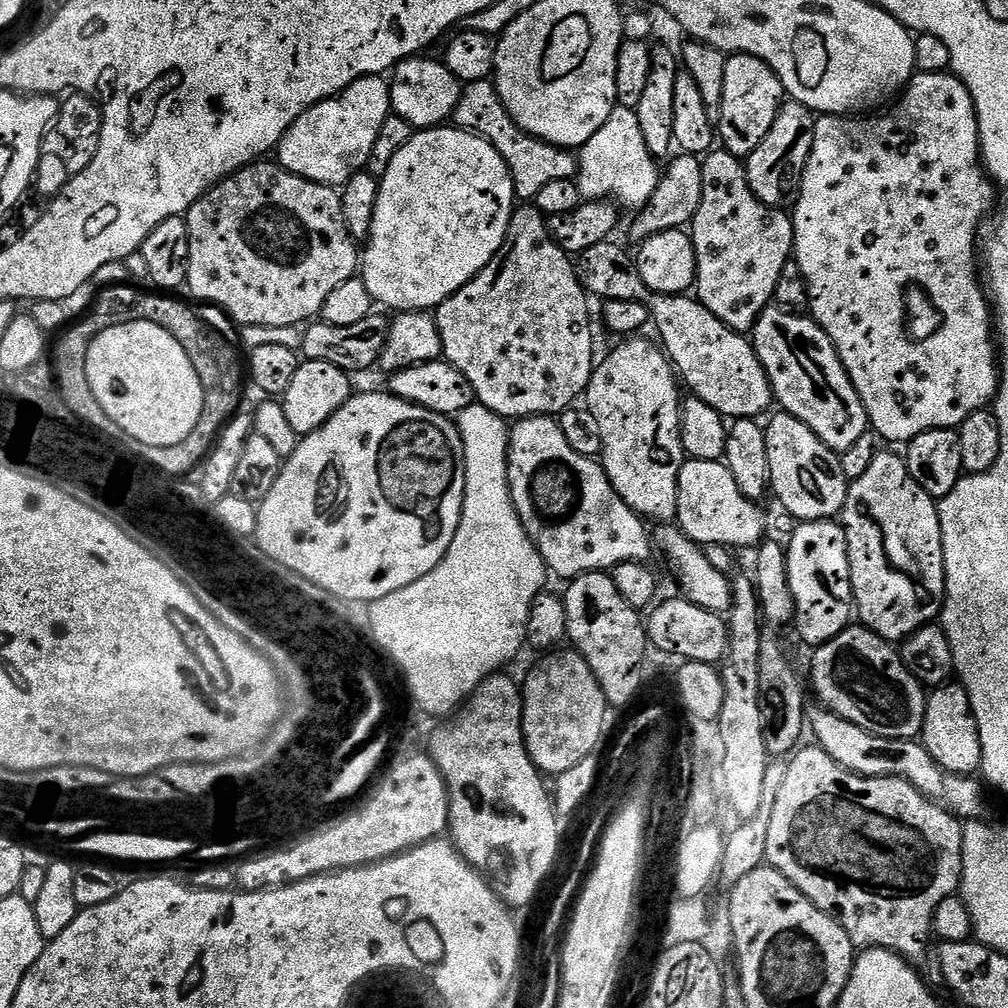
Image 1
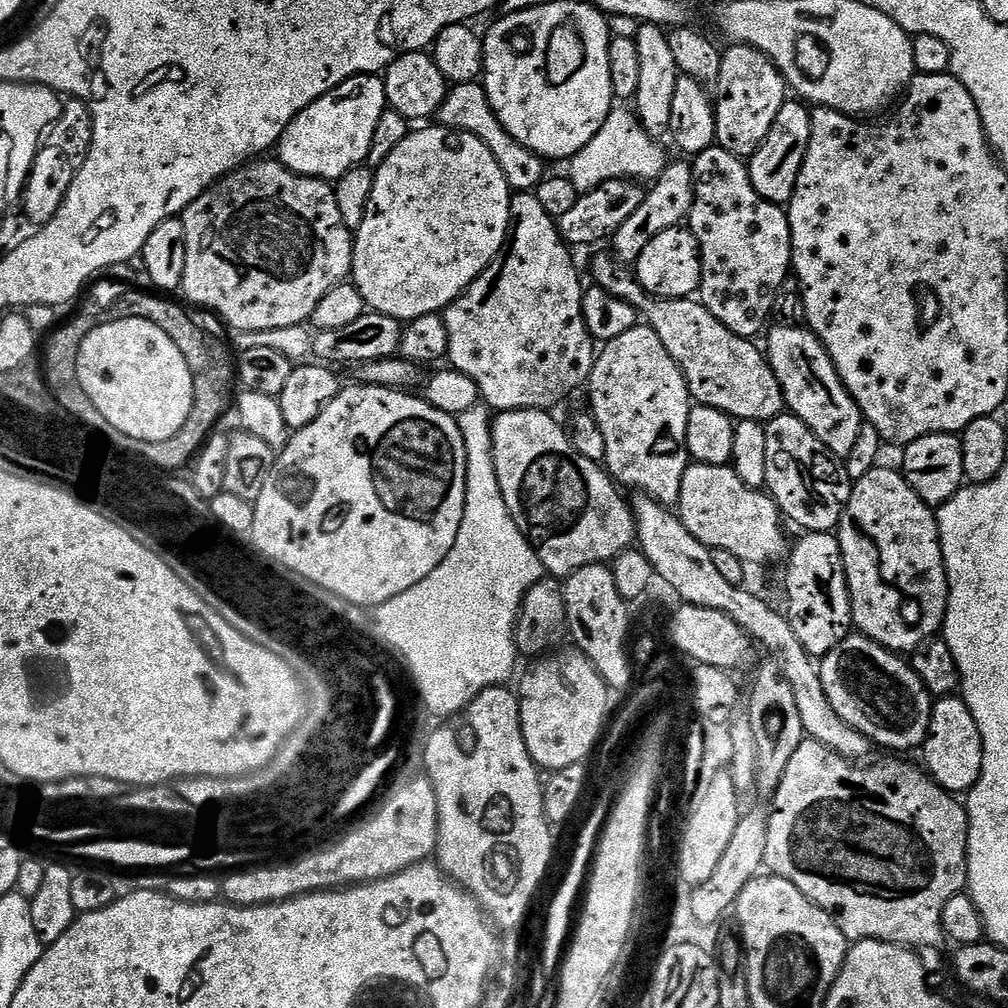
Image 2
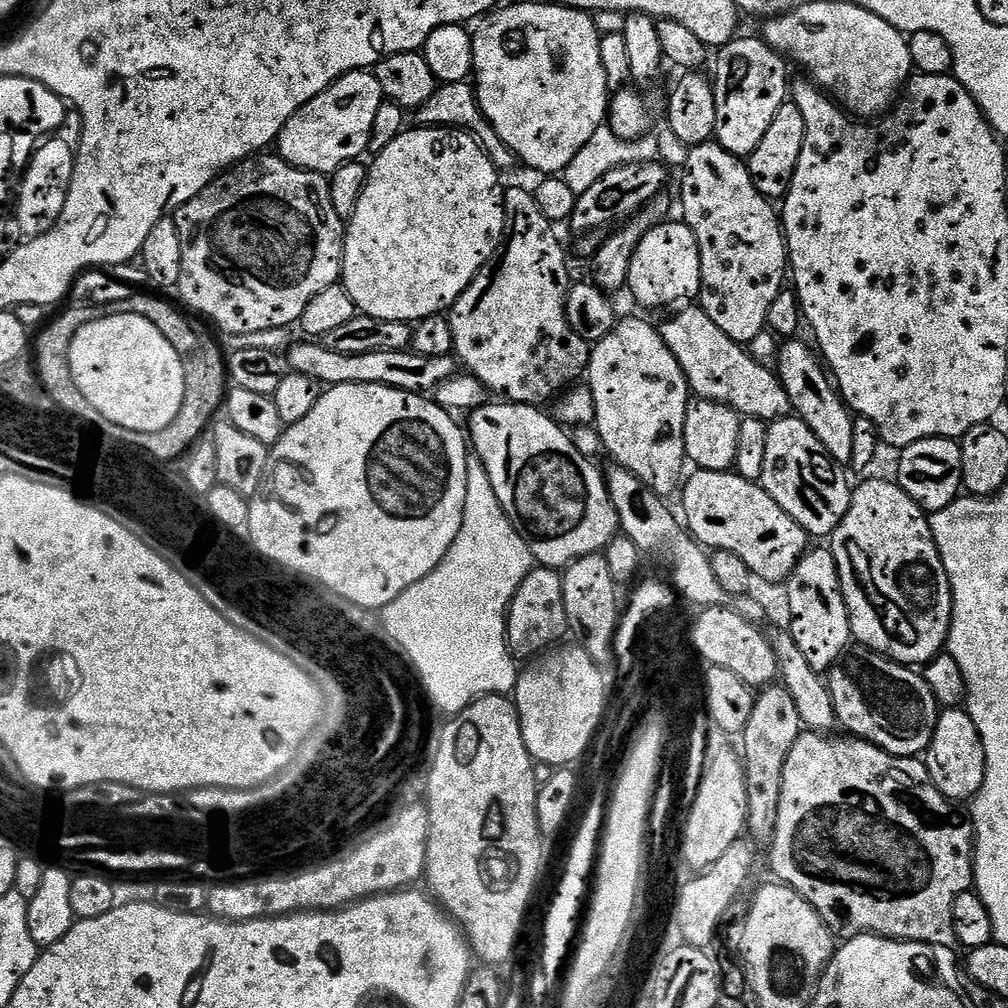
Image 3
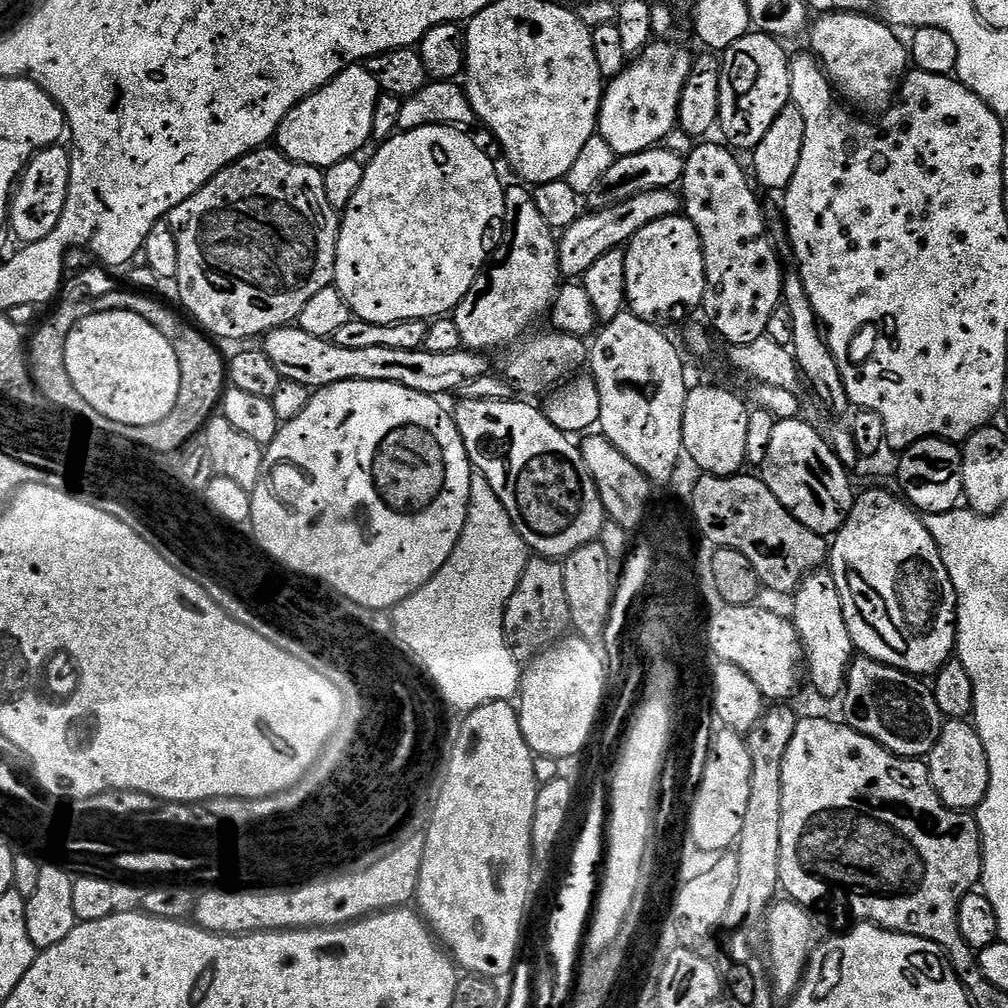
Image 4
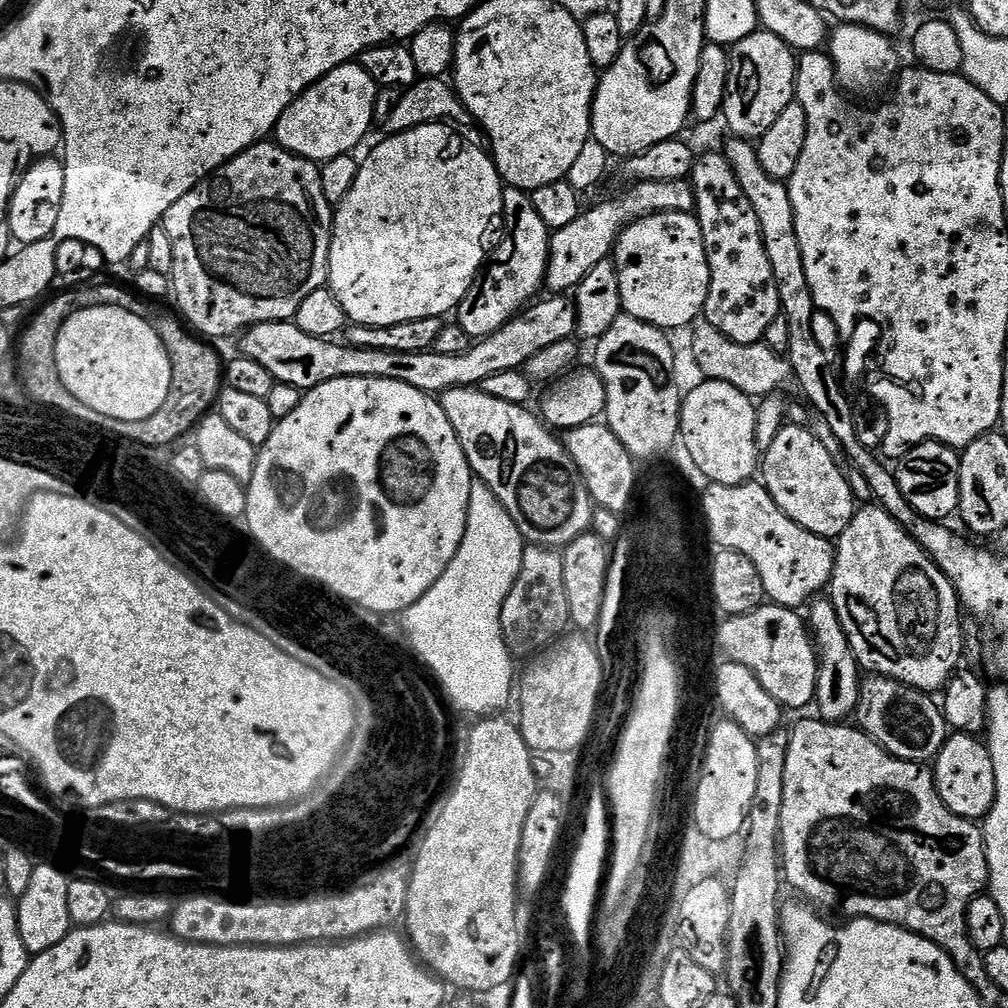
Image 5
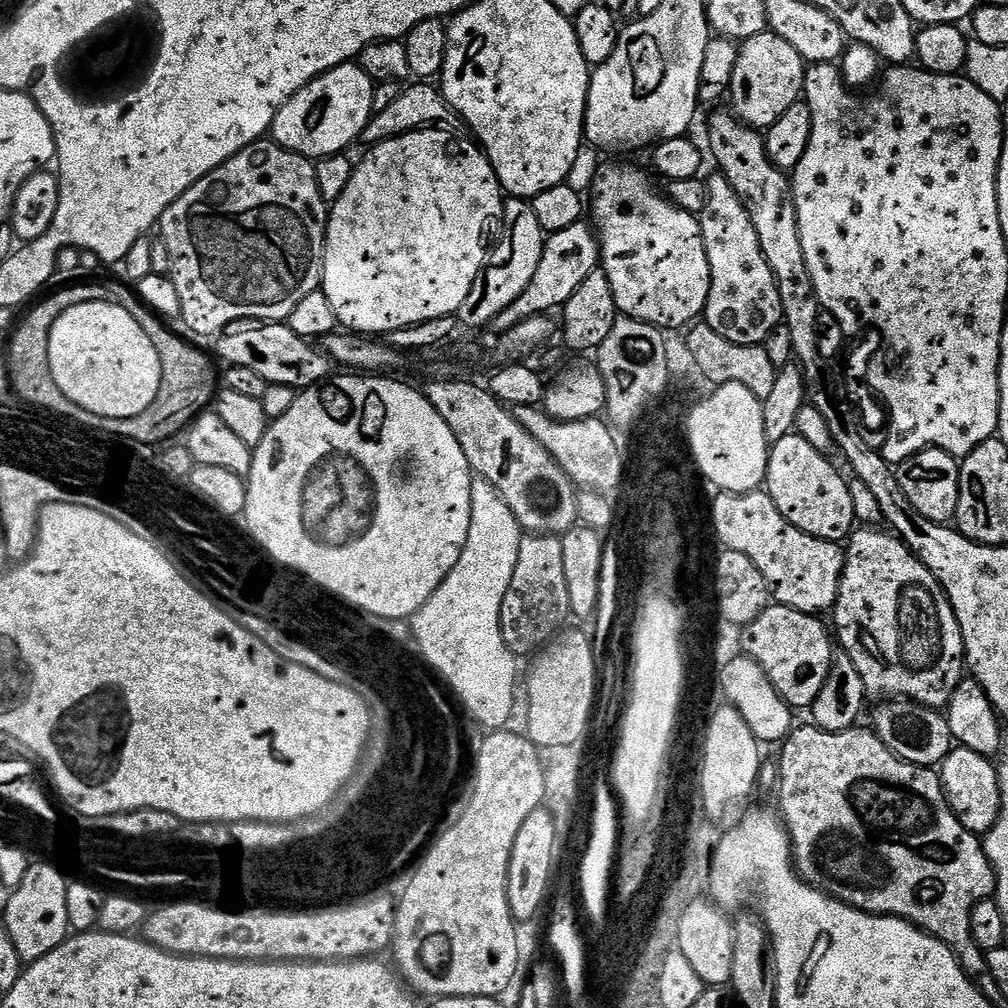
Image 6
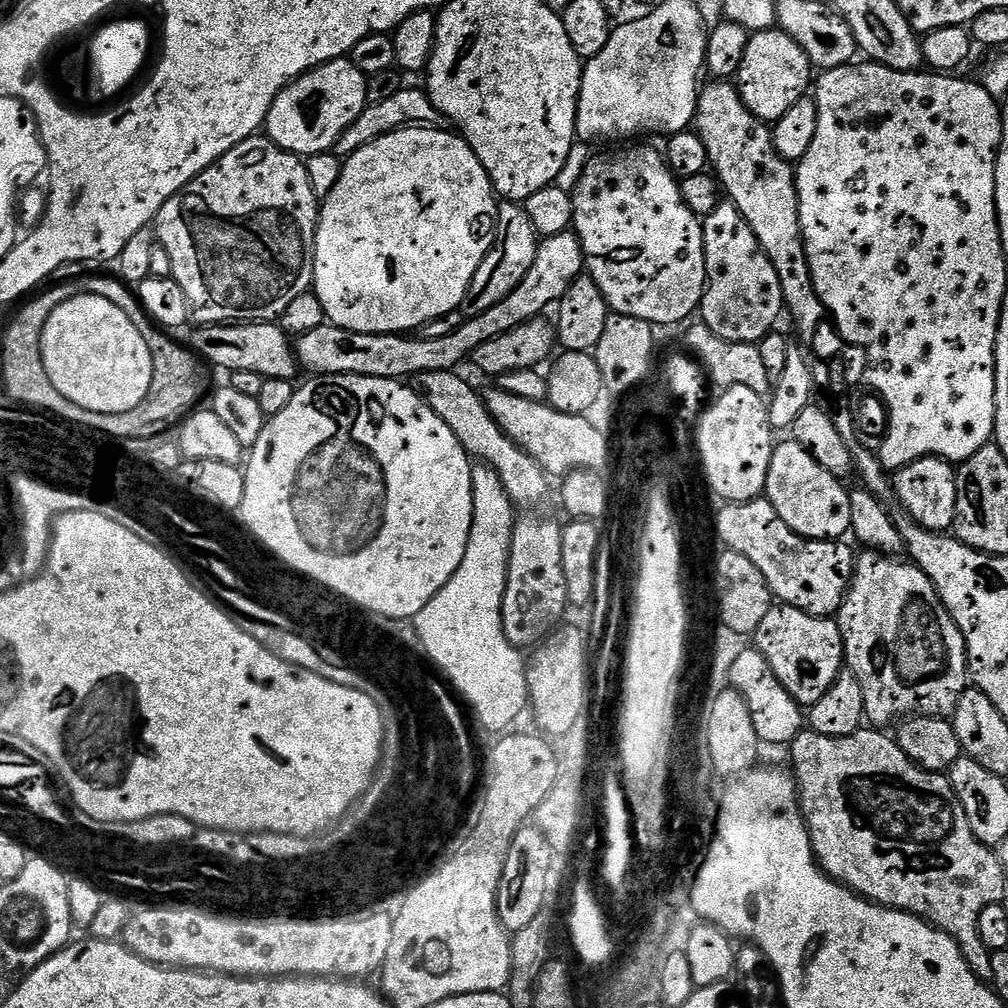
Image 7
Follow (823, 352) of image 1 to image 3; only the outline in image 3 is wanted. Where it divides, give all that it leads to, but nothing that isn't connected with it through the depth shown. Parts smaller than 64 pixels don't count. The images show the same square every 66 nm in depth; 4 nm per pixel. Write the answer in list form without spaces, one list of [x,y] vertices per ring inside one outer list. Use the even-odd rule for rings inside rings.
[[[800,338],[789,339],[785,344],[778,353],[778,375],[792,403],[793,413],[803,420],[806,426],[810,426],[810,430],[820,439],[822,446],[835,458],[837,464],[851,465],[852,453],[858,448],[854,442],[853,413],[840,399],[839,391],[830,379],[821,357],[811,347],[808,349]]]

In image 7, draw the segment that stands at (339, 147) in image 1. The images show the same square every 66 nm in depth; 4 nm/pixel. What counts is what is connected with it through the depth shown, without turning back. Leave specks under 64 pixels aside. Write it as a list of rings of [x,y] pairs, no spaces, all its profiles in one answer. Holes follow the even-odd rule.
[[[351,59],[331,60],[322,66],[311,68],[306,74],[302,74],[283,88],[274,106],[270,106],[266,135],[282,150],[293,152],[295,156],[301,158],[331,152],[335,149],[342,130],[353,124],[358,114],[362,114],[362,110],[368,104],[368,77],[362,74],[362,70],[358,70],[358,66],[352,64]]]

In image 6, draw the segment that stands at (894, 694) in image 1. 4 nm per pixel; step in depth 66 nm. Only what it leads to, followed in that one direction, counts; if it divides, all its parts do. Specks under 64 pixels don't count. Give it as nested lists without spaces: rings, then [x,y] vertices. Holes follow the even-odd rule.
[[[890,698],[879,704],[882,705],[874,714],[872,726],[880,740],[896,756],[924,767],[937,767],[943,763],[945,757],[952,751],[954,741],[948,719],[941,711],[899,698]]]

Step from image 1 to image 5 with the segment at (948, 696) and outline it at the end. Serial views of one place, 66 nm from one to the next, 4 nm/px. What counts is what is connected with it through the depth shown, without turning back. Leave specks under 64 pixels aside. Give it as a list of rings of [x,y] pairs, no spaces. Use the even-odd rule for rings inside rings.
[[[965,732],[949,735],[941,752],[934,759],[936,789],[946,802],[946,806],[958,818],[973,822],[983,821],[996,801],[996,779],[994,762],[988,753],[988,745],[976,736],[967,736]]]

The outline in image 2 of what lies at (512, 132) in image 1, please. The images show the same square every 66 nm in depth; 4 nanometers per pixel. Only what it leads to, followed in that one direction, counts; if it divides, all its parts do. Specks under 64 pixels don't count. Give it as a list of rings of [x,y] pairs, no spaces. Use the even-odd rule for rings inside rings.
[[[462,82],[451,85],[442,106],[436,112],[435,119],[438,121],[439,127],[474,134],[474,138],[481,140],[490,150],[490,154],[494,154],[513,193],[533,191],[546,178],[545,161],[538,154],[528,150],[526,146],[519,144],[502,126],[502,122],[498,122],[494,110],[490,106],[490,98],[486,98],[483,83]]]

